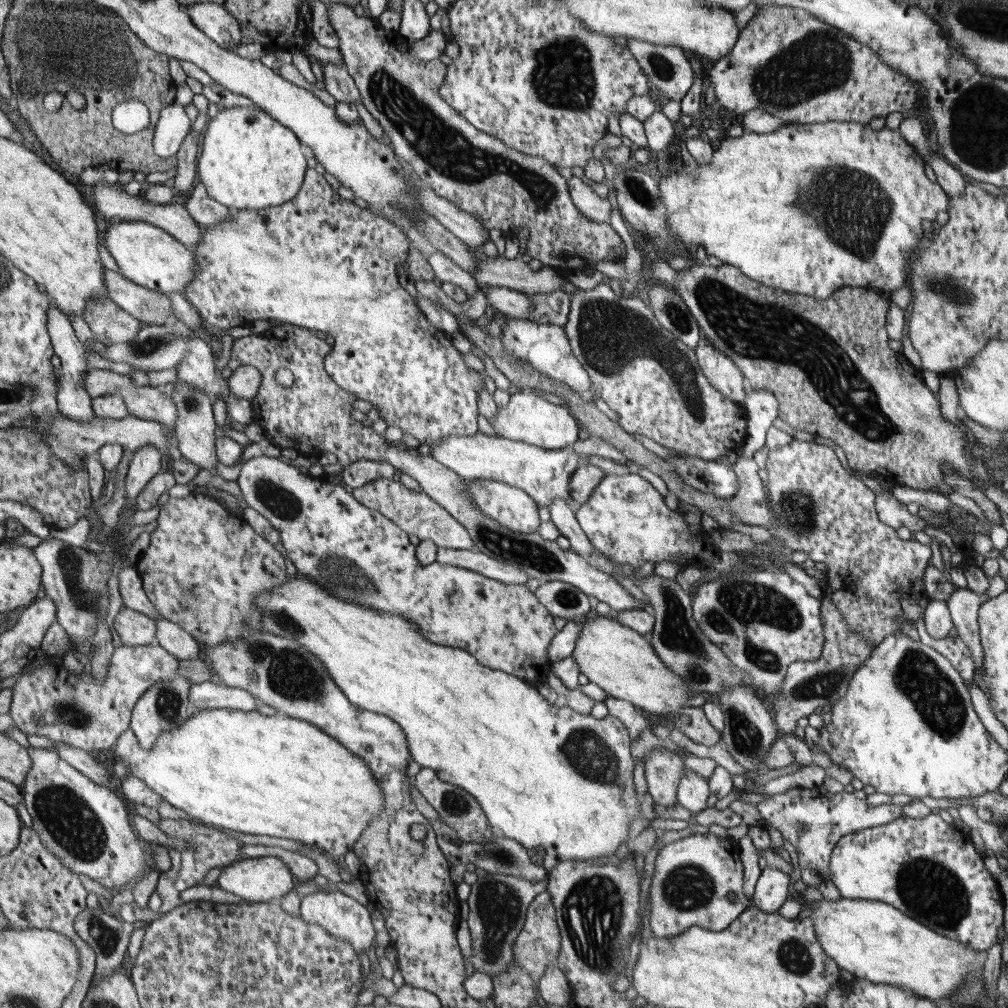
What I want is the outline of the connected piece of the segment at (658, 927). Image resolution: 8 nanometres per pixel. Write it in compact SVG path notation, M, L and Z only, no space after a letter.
M693 834L687 838L681 838L677 842L671 842L663 846L655 856L655 872L651 878L649 888L649 900L651 900L651 914L649 924L655 938L675 938L677 934L683 934L691 926L701 926L711 932L721 932L731 922L735 922L747 908L753 906L753 900L745 896L743 892L743 862L739 862L741 856L735 850L735 844L729 838L719 838L713 834Z

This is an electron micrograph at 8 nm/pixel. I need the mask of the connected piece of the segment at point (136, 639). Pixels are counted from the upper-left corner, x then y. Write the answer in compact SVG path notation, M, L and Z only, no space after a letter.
M129 608L119 610L113 628L125 646L149 646L157 638L157 622Z

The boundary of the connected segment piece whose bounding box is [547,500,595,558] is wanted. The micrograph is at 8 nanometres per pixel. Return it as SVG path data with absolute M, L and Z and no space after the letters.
M553 500L551 506L547 508L547 512L551 514L551 522L555 524L559 536L567 538L569 540L569 546L571 546L571 552L579 554L581 558L587 558L593 554L593 546L587 542L585 534L581 532L577 520L575 520L575 512L569 504L561 502L561 500Z

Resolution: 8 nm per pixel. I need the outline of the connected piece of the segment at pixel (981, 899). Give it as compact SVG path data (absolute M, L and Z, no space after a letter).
M931 812L919 820L901 816L883 826L863 828L839 838L829 858L829 880L841 898L885 902L943 938L961 942L977 952L987 952L997 942L997 928L1003 926L1003 898L995 878L985 870L983 860L985 858L975 852L969 836L959 832L959 826L947 824L937 812Z

